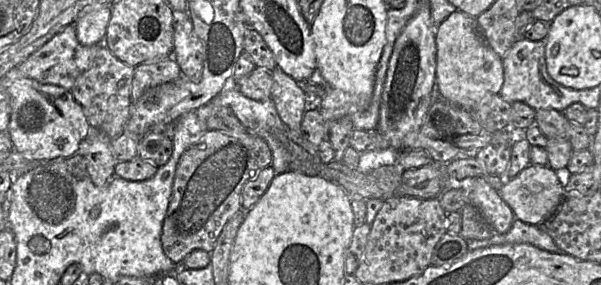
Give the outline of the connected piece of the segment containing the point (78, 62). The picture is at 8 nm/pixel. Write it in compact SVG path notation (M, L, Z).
M70 24L30 55L18 67L25 77L41 84L50 84L71 90L80 74L89 68L102 44L85 46L78 42L75 25Z

